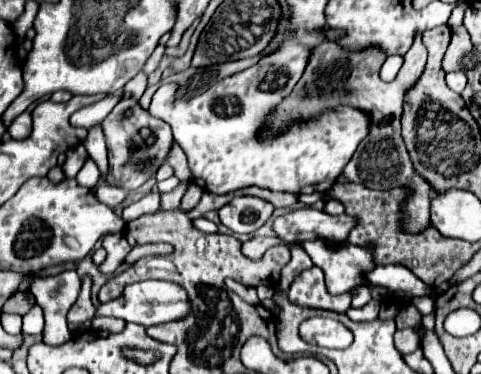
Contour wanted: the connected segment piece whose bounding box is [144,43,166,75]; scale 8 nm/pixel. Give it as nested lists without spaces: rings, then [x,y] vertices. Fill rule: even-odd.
[[[160,43],[158,47],[156,47],[156,51],[154,51],[154,55],[148,59],[148,63],[146,63],[146,67],[144,67],[144,71],[150,75],[150,73],[154,73],[156,69],[158,69],[158,65],[160,65],[160,61],[162,61],[162,57],[164,57],[164,51],[166,51],[166,45],[164,43]]]

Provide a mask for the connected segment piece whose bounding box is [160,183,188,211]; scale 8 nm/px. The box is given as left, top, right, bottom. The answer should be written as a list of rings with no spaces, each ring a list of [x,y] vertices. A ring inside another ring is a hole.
[[[180,183],[172,193],[164,193],[164,195],[162,195],[162,203],[160,203],[160,211],[178,209],[178,207],[180,207],[180,199],[182,199],[186,187],[188,187],[188,183]]]

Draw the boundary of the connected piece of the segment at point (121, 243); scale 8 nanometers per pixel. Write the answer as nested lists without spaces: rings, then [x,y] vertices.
[[[112,233],[112,235],[106,235],[102,239],[102,247],[108,251],[108,257],[106,261],[98,267],[100,273],[104,275],[112,275],[126,259],[126,255],[132,251],[132,247],[128,245],[128,241],[124,239],[124,235],[120,233]]]

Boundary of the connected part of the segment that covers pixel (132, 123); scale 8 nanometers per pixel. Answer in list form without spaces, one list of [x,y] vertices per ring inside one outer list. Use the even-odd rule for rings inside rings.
[[[124,97],[112,113],[102,121],[102,131],[108,145],[108,159],[110,159],[110,173],[108,183],[122,187],[126,191],[138,189],[146,183],[152,175],[156,175],[158,167],[166,161],[168,151],[174,143],[172,127],[162,119],[152,117],[146,109],[140,107],[138,101]]]

